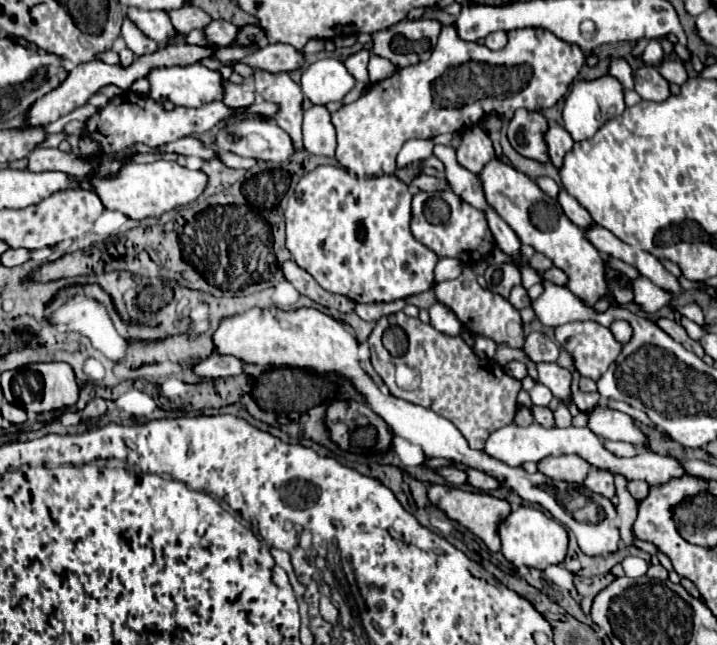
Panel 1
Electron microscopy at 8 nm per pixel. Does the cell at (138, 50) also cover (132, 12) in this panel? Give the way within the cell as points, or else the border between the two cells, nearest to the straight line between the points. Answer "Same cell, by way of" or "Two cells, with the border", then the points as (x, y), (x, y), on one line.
Two cells, with the border (125, 17), (129, 19), (130, 22), (135, 23), (137, 29), (140, 29), (147, 37), (149, 37), (149, 39), (156, 41), (160, 46)

